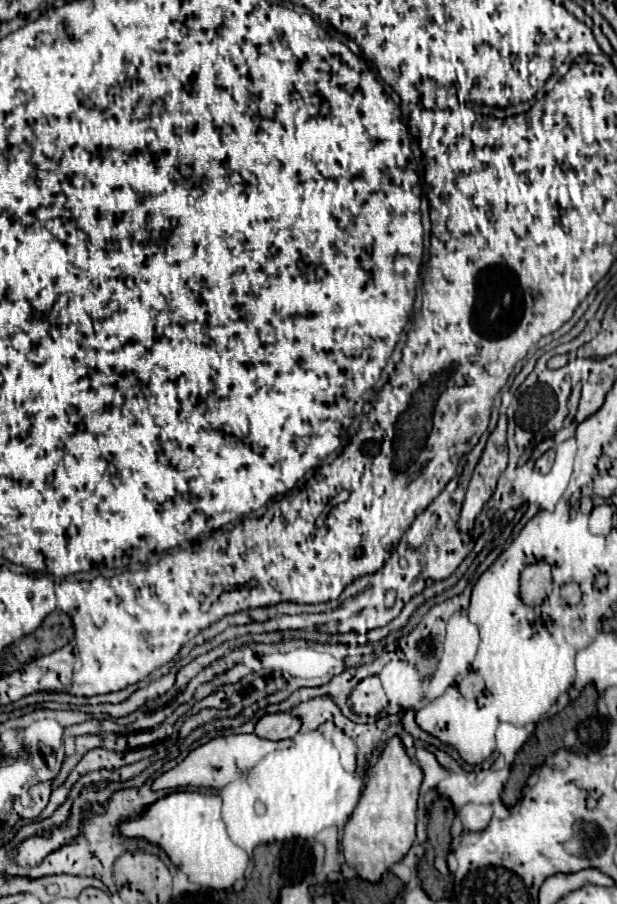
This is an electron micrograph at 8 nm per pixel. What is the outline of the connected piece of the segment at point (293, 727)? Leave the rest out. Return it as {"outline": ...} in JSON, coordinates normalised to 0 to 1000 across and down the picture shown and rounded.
{"outline":[[[454,788],[454,790],[431,790],[428,794],[421,794],[412,810],[415,814],[431,819],[460,819],[473,816],[483,808],[486,808],[486,796],[470,792],[467,788]]]}

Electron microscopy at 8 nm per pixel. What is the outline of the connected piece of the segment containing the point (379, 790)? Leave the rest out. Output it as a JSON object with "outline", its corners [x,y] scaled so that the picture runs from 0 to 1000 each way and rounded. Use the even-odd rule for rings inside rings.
{"outline":[[[645,814],[632,816],[613,843],[600,850],[596,865],[587,874],[580,894],[567,903],[554,923],[554,942],[561,956],[574,960],[583,971],[609,976],[626,962],[632,962],[661,945],[674,927],[674,887],[681,867],[681,847],[658,836],[658,830]],[[648,867],[658,867],[652,872],[661,872],[661,878],[642,878],[648,874]]]}

